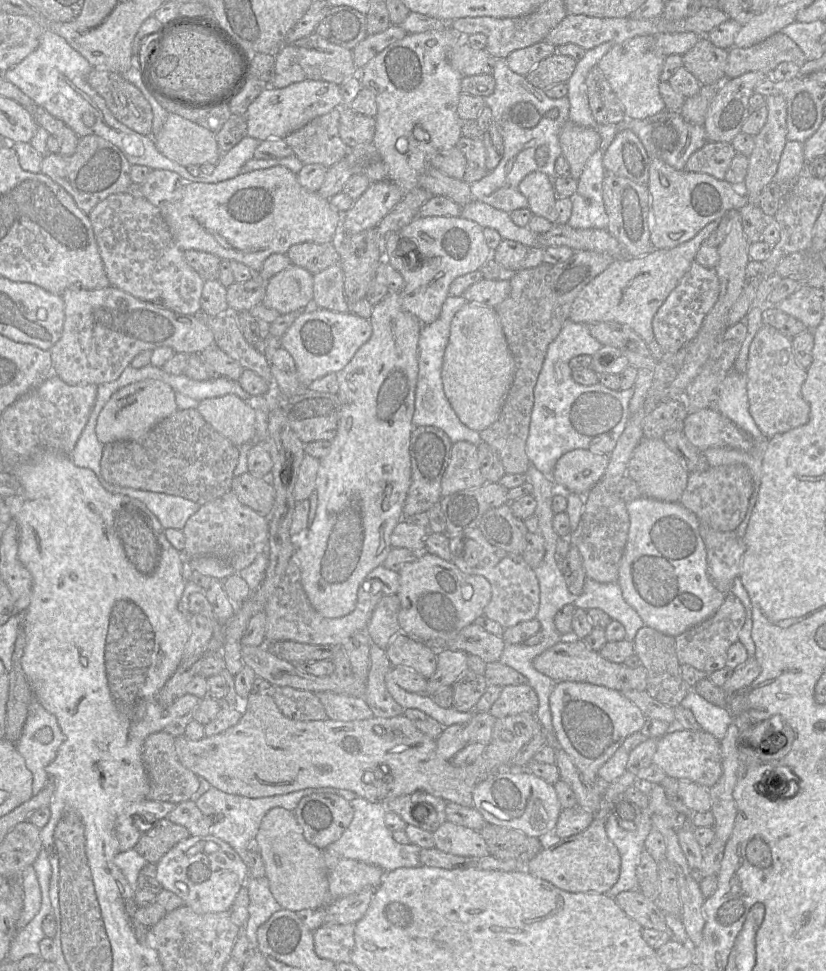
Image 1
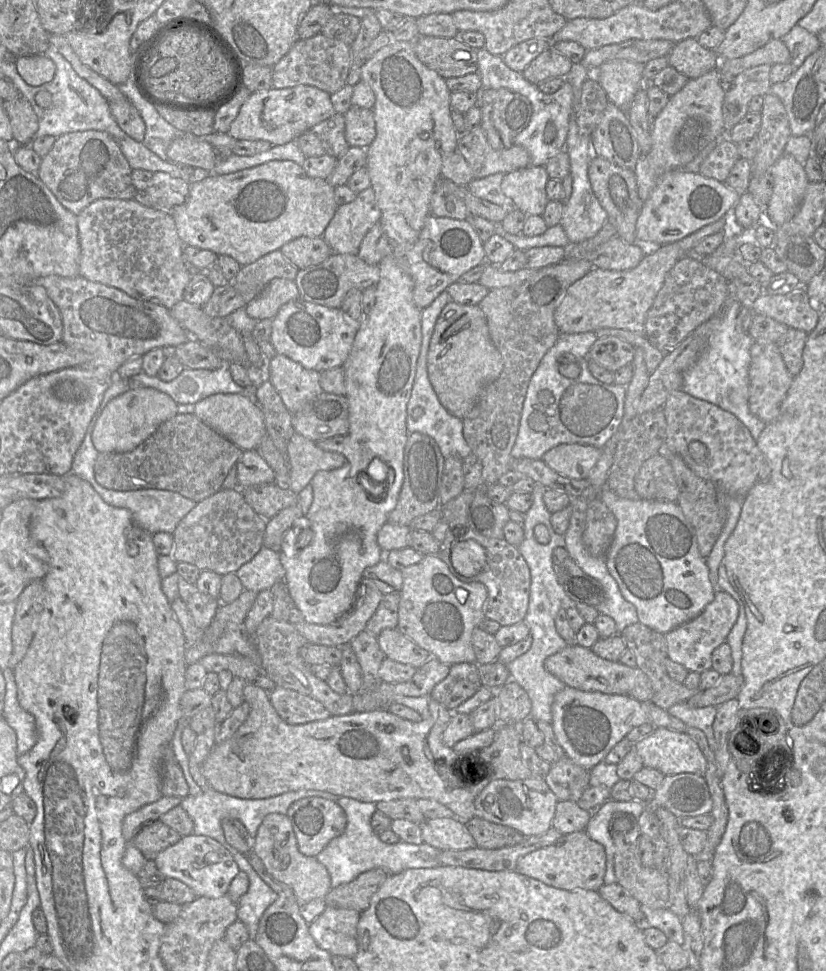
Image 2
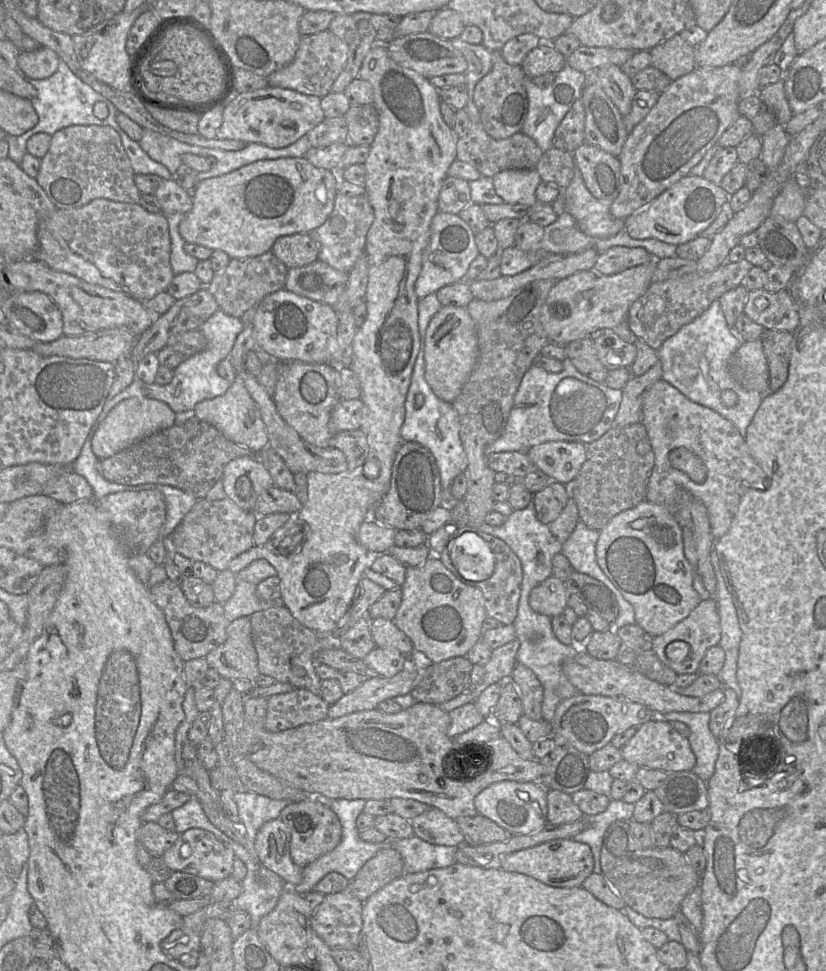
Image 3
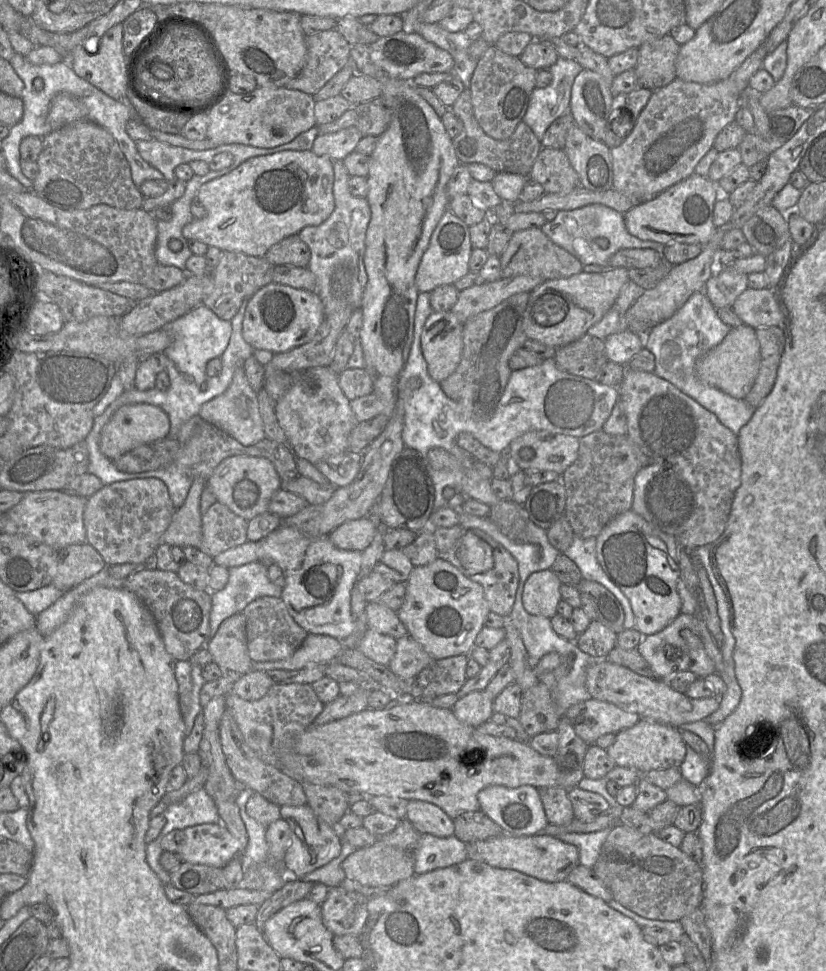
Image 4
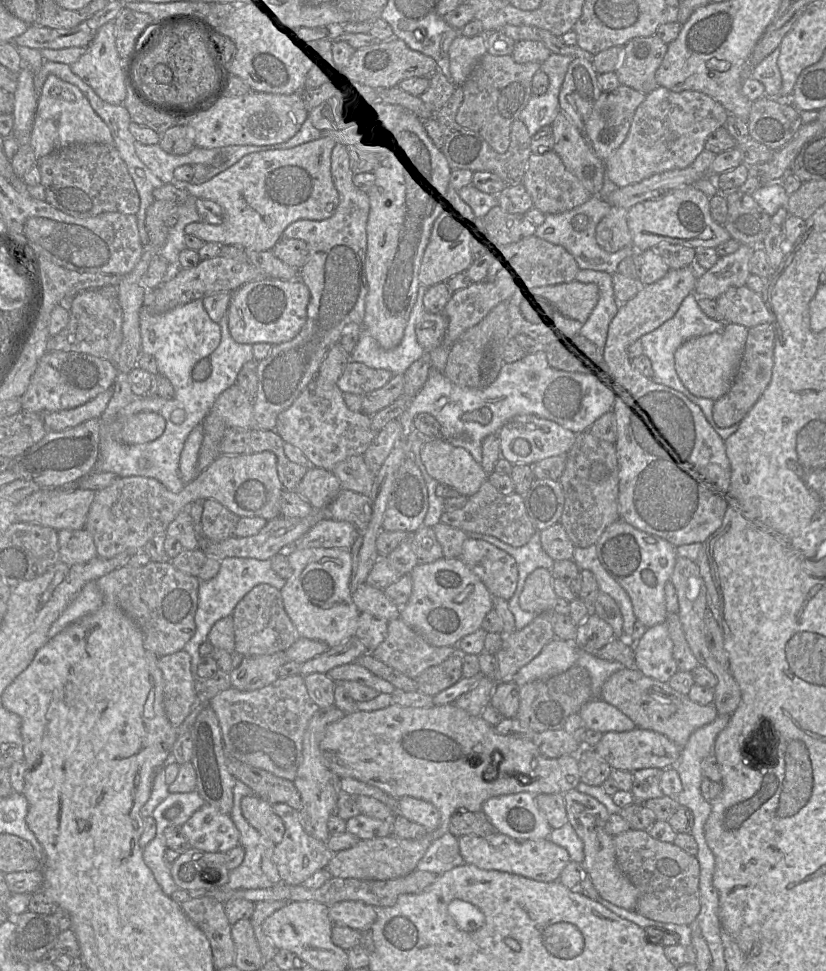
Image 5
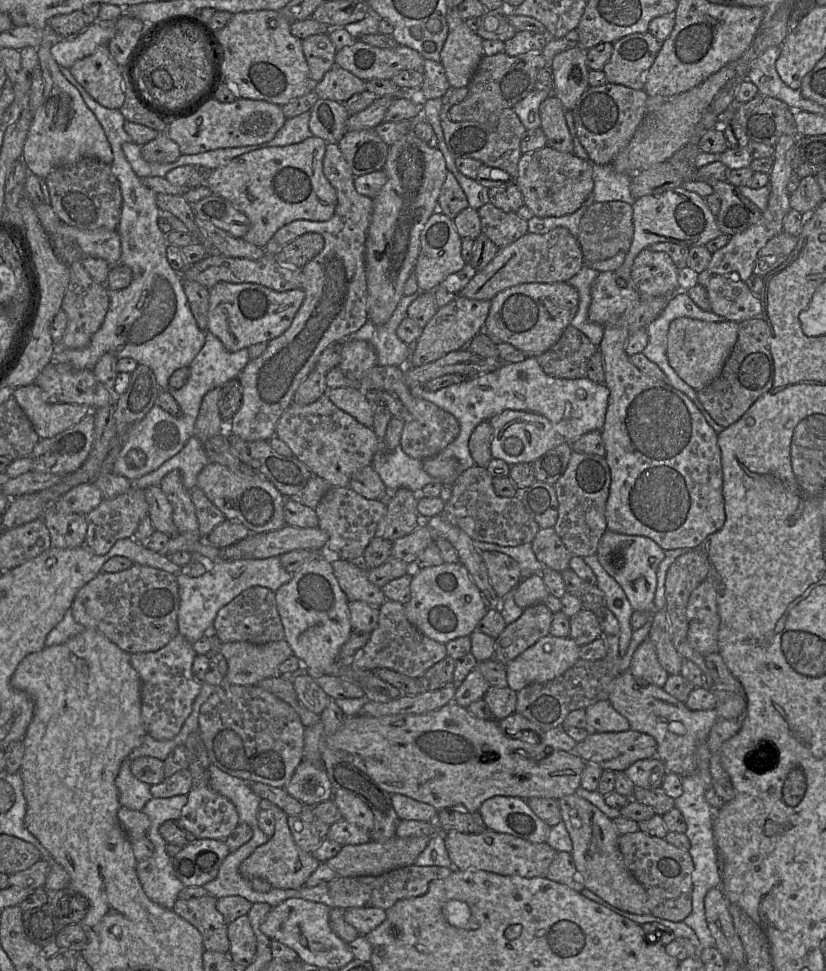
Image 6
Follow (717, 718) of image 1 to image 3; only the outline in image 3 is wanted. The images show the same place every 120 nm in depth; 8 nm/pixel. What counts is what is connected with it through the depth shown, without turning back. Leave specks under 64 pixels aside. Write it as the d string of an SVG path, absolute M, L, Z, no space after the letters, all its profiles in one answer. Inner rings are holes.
M669 712L658 718L669 723L682 722L689 727L691 733L688 740L696 757L691 771L707 783L714 773L719 754L717 738L709 729L710 712Z

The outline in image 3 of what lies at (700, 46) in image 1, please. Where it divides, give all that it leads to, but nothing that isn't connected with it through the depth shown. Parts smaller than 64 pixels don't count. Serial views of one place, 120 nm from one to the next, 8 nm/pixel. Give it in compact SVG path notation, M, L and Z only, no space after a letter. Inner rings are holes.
M676 34L649 50L651 66L666 74L672 81L697 67L695 47Z

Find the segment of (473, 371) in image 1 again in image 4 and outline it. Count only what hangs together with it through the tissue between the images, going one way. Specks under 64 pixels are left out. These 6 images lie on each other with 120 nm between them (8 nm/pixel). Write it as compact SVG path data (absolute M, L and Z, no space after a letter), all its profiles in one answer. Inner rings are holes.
M450 311L433 312L421 334L421 348L428 373L440 383L457 368L463 350L463 324Z

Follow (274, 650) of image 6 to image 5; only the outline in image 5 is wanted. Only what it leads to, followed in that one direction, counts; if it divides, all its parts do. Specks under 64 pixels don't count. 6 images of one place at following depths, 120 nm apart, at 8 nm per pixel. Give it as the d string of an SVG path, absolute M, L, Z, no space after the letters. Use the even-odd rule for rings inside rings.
M285 651L271 655L246 656L230 673L230 683L243 692L259 690L278 679L278 671L288 662Z

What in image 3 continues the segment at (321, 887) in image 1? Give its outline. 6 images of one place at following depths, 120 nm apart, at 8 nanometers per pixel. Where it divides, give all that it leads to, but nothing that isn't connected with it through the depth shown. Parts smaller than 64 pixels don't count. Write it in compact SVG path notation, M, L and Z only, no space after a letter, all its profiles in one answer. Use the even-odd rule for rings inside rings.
M278 818L260 828L254 847L262 865L278 874L289 887L295 887L303 880L303 868L292 861L290 841L290 829Z

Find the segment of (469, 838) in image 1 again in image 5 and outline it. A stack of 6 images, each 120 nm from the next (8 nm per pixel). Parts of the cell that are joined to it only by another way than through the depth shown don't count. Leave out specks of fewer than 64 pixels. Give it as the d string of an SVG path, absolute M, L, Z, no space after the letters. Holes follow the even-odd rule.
M402 797L396 802L396 813L402 817L422 825L429 832L440 825L440 812L431 803L412 797Z

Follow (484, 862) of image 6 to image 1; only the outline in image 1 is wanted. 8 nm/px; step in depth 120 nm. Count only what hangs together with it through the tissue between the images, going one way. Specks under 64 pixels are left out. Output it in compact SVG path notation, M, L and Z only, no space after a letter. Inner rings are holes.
M625 771L621 777L610 783L602 796L601 807L594 814L589 827L574 836L548 841L545 847L525 865L525 870L568 892L606 894L618 881L621 868L619 851L606 833L606 820L612 813L613 800L629 786L633 786L636 778L636 774Z

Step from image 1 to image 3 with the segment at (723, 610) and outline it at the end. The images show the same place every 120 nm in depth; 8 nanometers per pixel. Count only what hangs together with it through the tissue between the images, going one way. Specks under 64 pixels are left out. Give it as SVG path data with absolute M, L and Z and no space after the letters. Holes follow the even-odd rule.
M709 597L701 600L691 613L672 629L660 636L654 637L652 641L652 651L657 655L660 661L678 675L698 673L700 662L706 651L718 645L720 638L721 626L717 602L714 597ZM674 641L682 641L688 645L688 656L685 660L675 662L666 656L665 650L667 645Z

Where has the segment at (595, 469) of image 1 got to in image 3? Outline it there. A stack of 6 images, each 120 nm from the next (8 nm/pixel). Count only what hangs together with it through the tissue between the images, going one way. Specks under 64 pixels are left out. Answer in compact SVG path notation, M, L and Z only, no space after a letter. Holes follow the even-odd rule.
M549 441L531 447L526 454L551 481L564 484L571 482L580 471L586 460L586 445L577 442Z

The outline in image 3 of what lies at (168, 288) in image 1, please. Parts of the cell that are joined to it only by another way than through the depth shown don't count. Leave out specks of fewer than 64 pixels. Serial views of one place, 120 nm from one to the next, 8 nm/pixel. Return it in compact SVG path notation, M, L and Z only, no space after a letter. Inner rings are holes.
M95 199L88 204L75 209L56 209L56 211L39 221L37 227L38 249L31 256L32 259L42 262L49 268L58 272L71 274L89 284L99 285L115 292L124 293L138 301L149 300L161 292L166 292L171 283L174 273L170 263L171 239L169 235L169 225L167 218L162 213L150 213L139 204L128 204L124 202L115 202L108 199Z

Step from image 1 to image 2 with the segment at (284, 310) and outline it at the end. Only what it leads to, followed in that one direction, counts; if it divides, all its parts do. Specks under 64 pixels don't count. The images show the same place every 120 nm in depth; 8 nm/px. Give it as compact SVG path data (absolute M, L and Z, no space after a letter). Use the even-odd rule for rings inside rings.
M275 278L244 308L248 316L253 319L273 319L283 305L299 298L298 287L294 280Z

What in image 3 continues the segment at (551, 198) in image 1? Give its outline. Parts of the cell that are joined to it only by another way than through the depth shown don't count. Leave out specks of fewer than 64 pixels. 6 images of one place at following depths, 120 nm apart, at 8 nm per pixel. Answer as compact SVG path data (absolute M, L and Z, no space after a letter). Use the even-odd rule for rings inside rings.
M535 168L504 170L492 178L496 193L505 203L529 207L539 203L535 192L542 179Z

